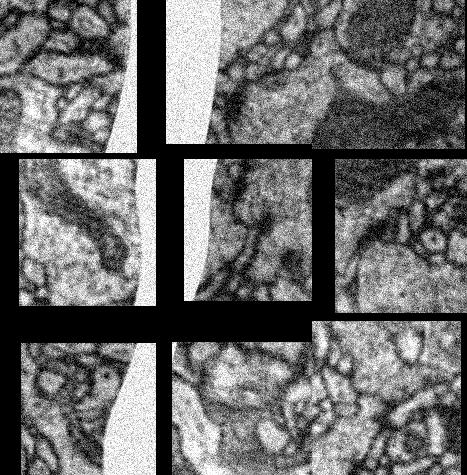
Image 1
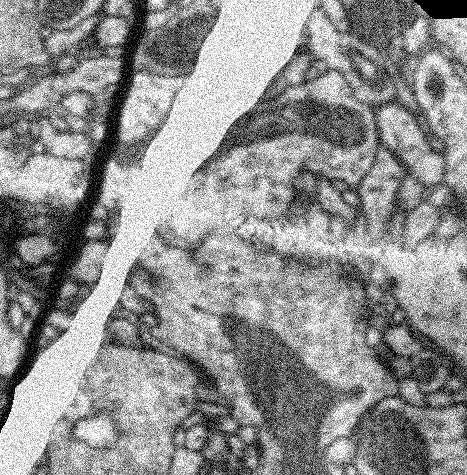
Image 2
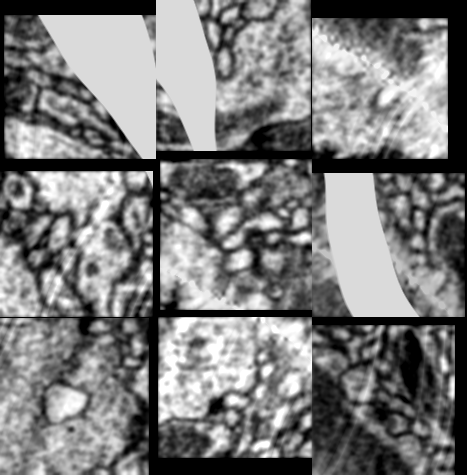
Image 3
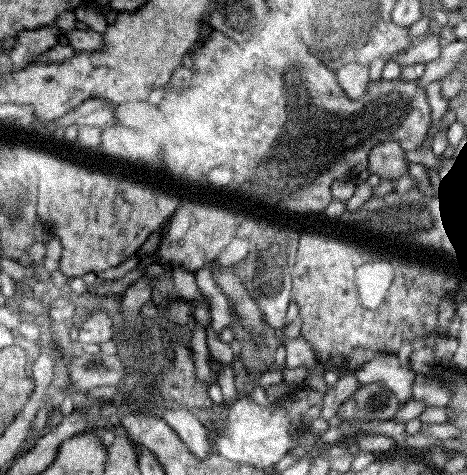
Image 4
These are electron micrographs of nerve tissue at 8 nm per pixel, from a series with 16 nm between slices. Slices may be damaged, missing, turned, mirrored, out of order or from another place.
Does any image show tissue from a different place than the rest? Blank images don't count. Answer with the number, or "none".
none

